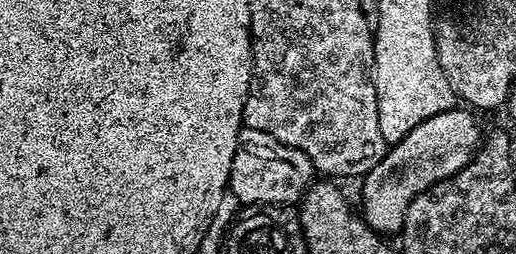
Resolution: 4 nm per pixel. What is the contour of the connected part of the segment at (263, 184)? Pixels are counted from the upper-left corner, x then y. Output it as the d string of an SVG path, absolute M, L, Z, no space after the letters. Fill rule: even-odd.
M242 128L239 132L235 160L231 160L228 189L228 193L234 194L238 203L245 205L246 202L249 208L297 204L314 178L311 160L303 152L292 150L267 132L248 128Z

